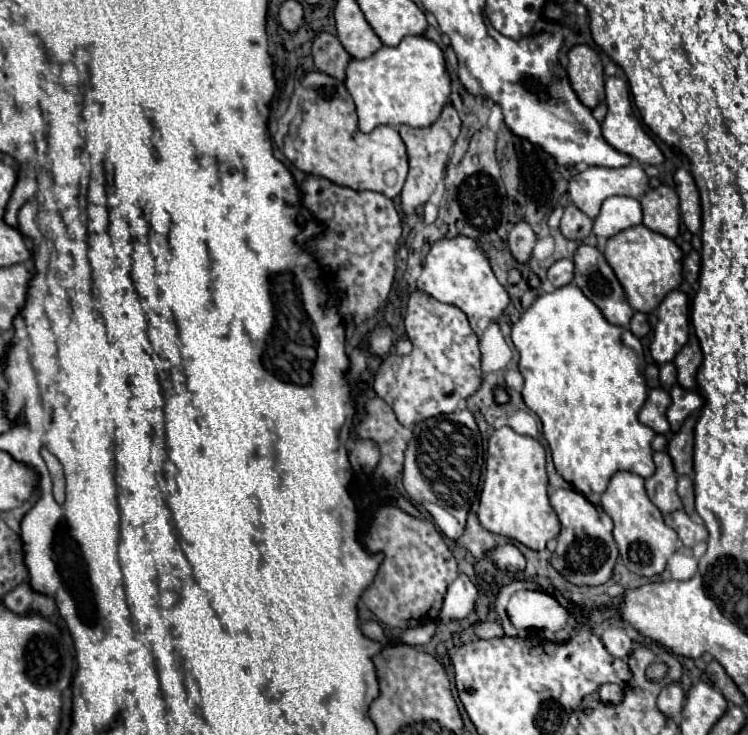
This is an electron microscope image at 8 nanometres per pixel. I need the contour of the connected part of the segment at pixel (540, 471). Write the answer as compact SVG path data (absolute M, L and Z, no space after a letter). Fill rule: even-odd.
M508 426L496 430L488 442L486 478L479 497L478 520L482 528L512 538L532 550L544 550L546 542L560 532L560 520L548 502L546 486L544 446L530 436L516 434Z

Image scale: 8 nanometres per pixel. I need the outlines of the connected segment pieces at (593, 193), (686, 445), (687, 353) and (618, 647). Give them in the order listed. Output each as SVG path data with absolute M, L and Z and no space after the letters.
M636 162L624 166L624 168L602 168L602 166L590 166L584 172L576 174L570 180L570 198L576 204L576 208L580 208L584 214L588 214L590 218L596 218L600 212L600 206L606 198L610 196L632 196L632 198L640 198L648 188L648 176L644 174L644 168Z
M688 416L688 420L682 424L680 432L672 436L668 442L668 454L672 456L674 468L680 476L692 476L692 448L694 448L694 424L696 416Z
M696 336L676 354L674 364L678 368L678 384L686 390L696 390L696 372L702 364L702 350Z
M608 628L604 634L602 634L602 644L606 646L606 650L624 660L628 658L630 650L632 650L632 640L628 638L628 634L624 632L624 628Z

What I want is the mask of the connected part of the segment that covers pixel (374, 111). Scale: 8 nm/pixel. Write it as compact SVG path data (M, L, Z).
M406 36L398 46L382 46L376 54L372 54L366 60L352 58L346 68L346 80L344 80L350 96L354 98L356 112L358 112L358 126L362 132L372 132L374 128L386 124L386 126L430 126L438 116L442 106L446 104L450 96L450 78L444 66L442 50L436 42L424 38L424 36Z

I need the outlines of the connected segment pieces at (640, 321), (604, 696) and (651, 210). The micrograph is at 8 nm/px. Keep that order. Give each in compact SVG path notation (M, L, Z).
M634 312L634 318L632 318L632 322L630 322L630 330L636 332L638 336L644 336L644 334L650 330L650 324L648 324L646 314L642 314L642 312Z
M602 684L598 694L600 694L602 702L610 702L610 704L618 704L622 700L622 696L624 696L622 686L618 686L618 684Z
M660 184L658 188L648 190L640 198L640 204L642 204L646 228L660 232L662 236L676 238L680 230L680 208L674 188Z

